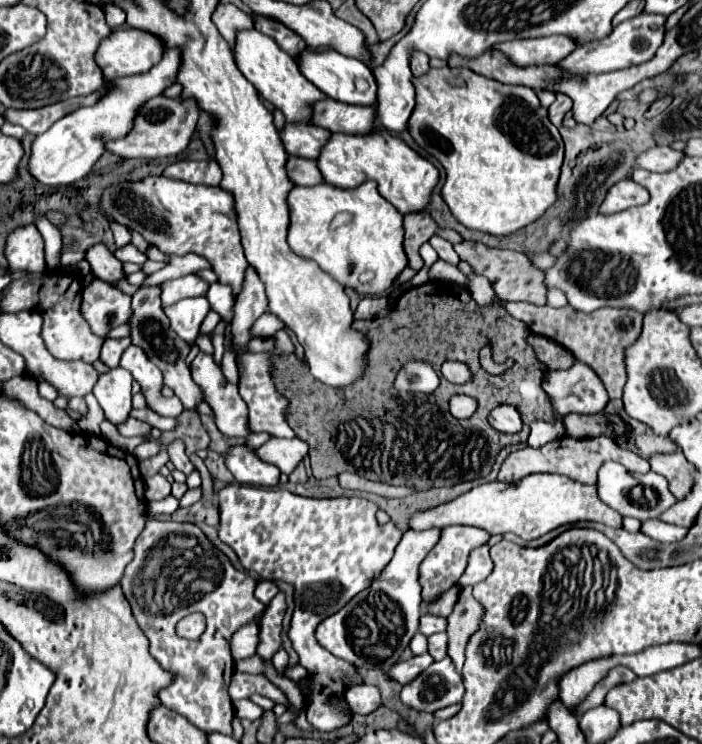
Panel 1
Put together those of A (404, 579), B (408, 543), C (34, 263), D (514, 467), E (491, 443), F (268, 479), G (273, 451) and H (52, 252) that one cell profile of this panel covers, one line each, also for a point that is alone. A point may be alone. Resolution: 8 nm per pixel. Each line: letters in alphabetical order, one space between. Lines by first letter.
A B
C
D
E
F
G
H

